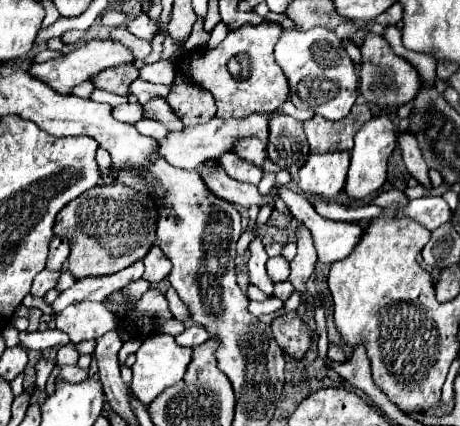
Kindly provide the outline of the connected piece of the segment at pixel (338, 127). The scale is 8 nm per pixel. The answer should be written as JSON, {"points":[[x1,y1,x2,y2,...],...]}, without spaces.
{"points":[[355,103,353,109,351,109,351,113,349,113,347,117,343,117,341,121,329,121,329,119,323,119,323,117,319,117,319,115,313,115,311,119,307,119,307,121,303,123,307,141,309,141,309,147,311,147,311,153,351,151,355,133,357,133,357,131,361,129,361,125,365,125,369,119,373,119,373,113,371,113,371,109,369,109,365,103]]}

